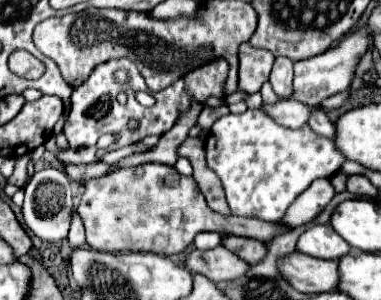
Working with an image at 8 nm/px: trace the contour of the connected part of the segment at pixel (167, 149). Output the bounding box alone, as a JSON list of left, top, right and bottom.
[116,102,203,168]

